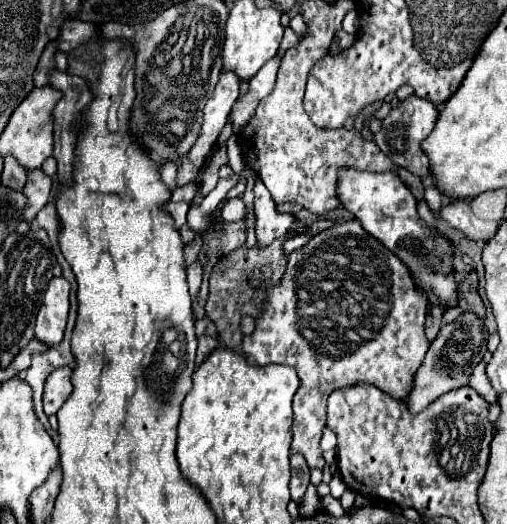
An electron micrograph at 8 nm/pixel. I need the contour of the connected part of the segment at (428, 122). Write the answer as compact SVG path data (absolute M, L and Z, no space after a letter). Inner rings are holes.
M409 97L405 101L401 101L387 119L383 119L383 129L379 133L375 133L375 143L379 145L379 149L391 157L391 161L397 167L405 167L407 171L411 171L417 177L429 177L431 175L431 167L429 167L429 157L425 155L425 151L421 149L421 141L433 131L435 123L437 123L439 111L425 99L419 97Z

